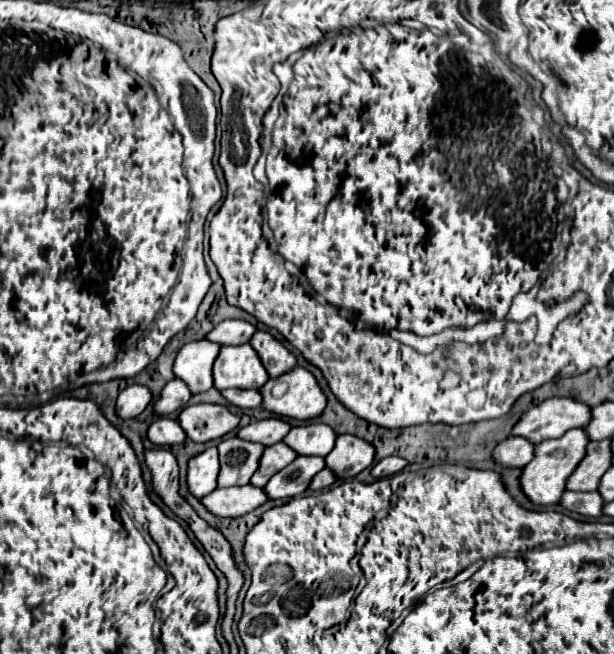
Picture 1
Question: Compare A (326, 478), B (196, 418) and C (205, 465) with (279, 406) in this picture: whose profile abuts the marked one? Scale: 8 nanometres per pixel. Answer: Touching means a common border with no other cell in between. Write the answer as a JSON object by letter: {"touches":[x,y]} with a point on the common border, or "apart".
{"A":"apart","B":"apart","C":"apart"}

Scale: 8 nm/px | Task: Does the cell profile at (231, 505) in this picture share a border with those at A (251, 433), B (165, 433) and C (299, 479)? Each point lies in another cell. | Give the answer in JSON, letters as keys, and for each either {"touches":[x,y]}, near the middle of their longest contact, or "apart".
{"A":"apart","B":"apart","C":{"touches":[265,493]}}

